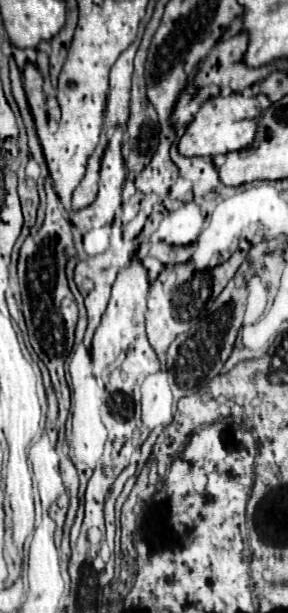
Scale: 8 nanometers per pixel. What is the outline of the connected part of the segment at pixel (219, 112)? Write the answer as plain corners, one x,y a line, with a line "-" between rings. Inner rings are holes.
236,93
210,97
196,113
186,133
182,135
178,143
178,153
184,157
212,157
218,153
244,149
254,139
258,117
260,117
260,107
258,107
258,101
252,97
242,97

